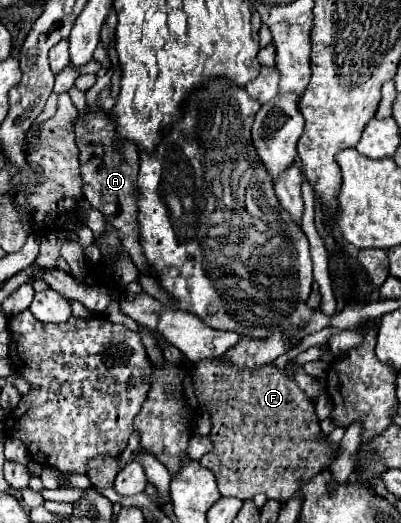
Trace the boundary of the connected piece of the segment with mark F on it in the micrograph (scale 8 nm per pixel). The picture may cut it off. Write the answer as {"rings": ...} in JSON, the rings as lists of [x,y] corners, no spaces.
{"rings":[[[224,356],[212,358],[212,362],[196,362],[192,368],[192,384],[202,408],[210,412],[209,436],[216,451],[204,454],[200,464],[214,470],[222,496],[248,500],[256,494],[266,494],[268,498],[284,504],[300,488],[302,480],[312,478],[340,456],[340,448],[334,450],[328,442],[328,436],[322,434],[312,400],[306,396],[304,390],[298,388],[296,380],[286,376],[284,368],[278,368],[272,362],[262,364],[260,368],[236,368],[232,362],[224,360]]]}

